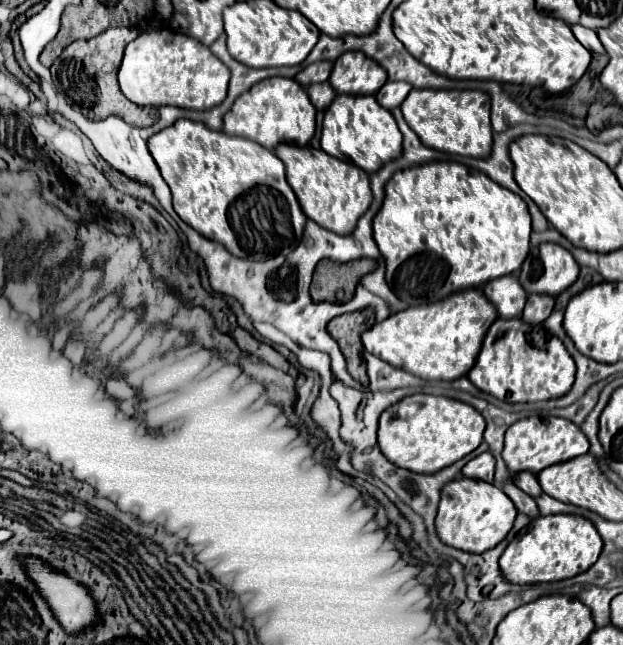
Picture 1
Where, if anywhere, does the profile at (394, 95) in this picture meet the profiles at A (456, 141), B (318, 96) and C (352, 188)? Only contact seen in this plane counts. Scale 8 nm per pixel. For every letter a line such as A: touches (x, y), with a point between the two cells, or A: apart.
A: touches (405, 97)
B: apart
C: apart

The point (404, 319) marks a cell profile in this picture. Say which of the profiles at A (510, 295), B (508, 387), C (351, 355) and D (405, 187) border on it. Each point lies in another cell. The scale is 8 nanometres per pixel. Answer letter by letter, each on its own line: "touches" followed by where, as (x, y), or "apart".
A: touches (490, 302)
B: touches (481, 345)
C: touches (363, 333)
D: touches (445, 297)

